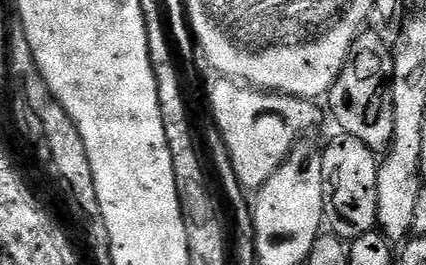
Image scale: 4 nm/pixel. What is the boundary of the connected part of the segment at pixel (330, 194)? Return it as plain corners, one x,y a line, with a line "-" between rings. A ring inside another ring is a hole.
338,136
323,151
323,185
329,210
335,213
338,233
354,240
360,234
376,229
377,176
380,159
376,151
370,150
361,140
350,136
-
348,234
348,235
347,235

